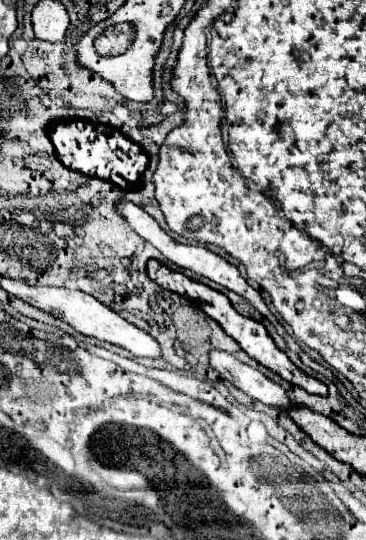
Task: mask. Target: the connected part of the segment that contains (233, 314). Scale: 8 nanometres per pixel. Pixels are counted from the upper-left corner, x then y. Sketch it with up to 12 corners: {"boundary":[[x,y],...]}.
{"boundary":[[148,261],[160,287],[196,301],[252,359],[308,393],[326,395],[224,293]]}

